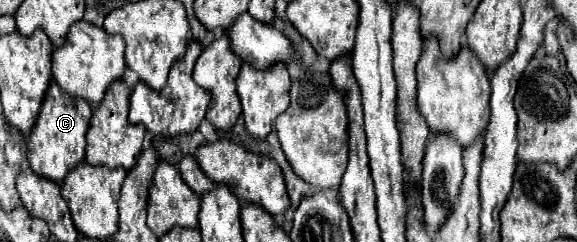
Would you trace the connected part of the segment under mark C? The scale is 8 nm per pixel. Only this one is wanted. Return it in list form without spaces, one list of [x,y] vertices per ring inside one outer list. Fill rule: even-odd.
[[[54,80],[46,92],[40,116],[36,126],[28,138],[28,162],[38,176],[48,180],[60,182],[76,164],[84,162],[84,148],[86,148],[86,132],[92,118],[92,108],[88,102],[68,96]]]

